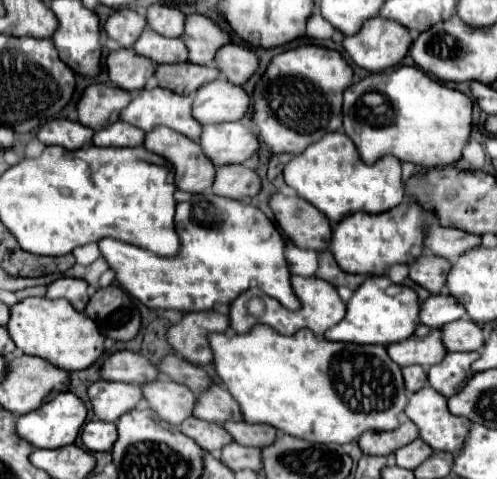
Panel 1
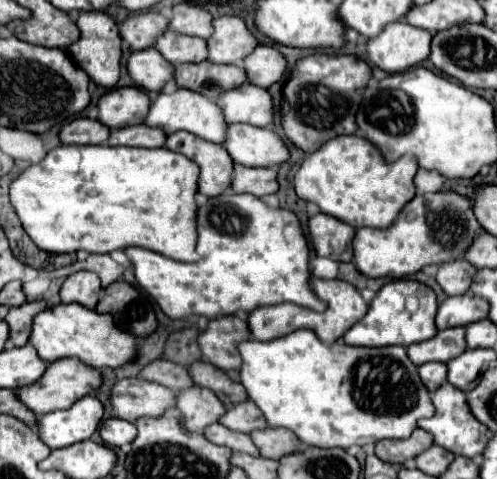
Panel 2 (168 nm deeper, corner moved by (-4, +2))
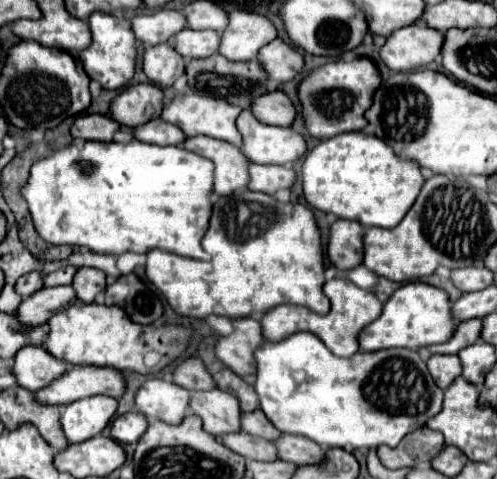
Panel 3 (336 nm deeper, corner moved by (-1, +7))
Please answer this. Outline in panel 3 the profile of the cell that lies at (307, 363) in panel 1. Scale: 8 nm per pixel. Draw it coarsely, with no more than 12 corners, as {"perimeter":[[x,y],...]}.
{"perimeter":[[417,350],[255,352],[259,406],[323,448],[397,446],[441,412]]}

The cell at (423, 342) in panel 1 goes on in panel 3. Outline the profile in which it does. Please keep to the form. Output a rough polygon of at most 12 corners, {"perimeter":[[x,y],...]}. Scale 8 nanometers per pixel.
{"perimeter":[[479,318],[459,322],[447,342],[427,346],[431,354],[457,354],[475,344]]}

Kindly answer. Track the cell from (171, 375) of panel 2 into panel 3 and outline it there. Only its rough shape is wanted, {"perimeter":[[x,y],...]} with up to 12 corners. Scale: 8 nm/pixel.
{"perimeter":[[199,358],[175,366],[173,382],[185,390],[213,390]]}

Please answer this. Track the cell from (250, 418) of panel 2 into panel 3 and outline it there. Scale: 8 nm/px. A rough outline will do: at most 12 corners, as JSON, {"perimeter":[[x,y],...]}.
{"perimeter":[[259,408],[241,414],[241,430],[265,440],[281,432]]}

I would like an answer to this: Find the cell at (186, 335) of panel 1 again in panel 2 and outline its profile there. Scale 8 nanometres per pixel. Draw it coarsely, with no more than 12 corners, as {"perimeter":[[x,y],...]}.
{"perimeter":[[240,315],[212,319],[198,343],[208,363],[238,371],[252,335]]}

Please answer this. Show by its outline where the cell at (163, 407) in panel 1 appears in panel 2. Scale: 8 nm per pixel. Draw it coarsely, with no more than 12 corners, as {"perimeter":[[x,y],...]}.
{"perimeter":[[204,387],[178,391],[188,431],[204,431],[226,413]]}

